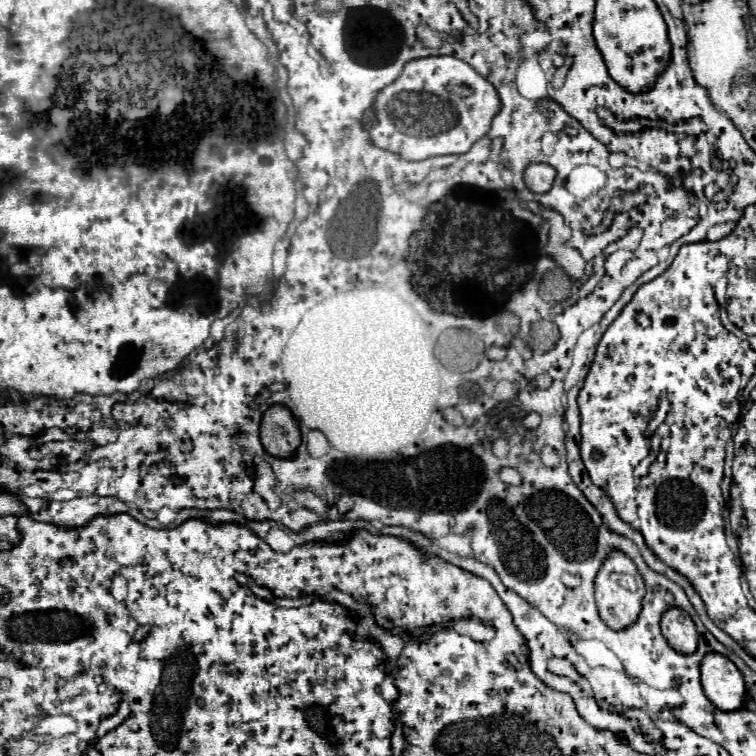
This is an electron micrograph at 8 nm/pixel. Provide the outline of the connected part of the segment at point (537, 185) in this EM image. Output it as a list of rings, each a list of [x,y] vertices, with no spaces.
[[[528,165],[528,169],[524,171],[524,181],[528,185],[530,191],[534,193],[548,193],[552,189],[552,183],[556,179],[556,169],[552,169],[550,165]]]

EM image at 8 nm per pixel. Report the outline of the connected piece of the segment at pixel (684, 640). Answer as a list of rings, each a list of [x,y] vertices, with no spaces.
[[[670,607],[664,611],[660,621],[662,635],[666,637],[668,645],[680,653],[694,653],[698,645],[698,631],[694,621],[688,613],[678,607]]]

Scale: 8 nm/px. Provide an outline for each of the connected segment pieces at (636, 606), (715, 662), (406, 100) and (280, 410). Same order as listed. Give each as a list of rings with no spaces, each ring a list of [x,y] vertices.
[[[618,549],[610,551],[596,575],[594,589],[596,589],[596,605],[598,605],[600,617],[608,627],[624,629],[638,619],[642,597],[644,597],[644,579],[628,555],[624,555]]]
[[[708,653],[700,665],[702,687],[706,697],[722,711],[734,711],[744,703],[744,679],[736,665],[720,655]]]
[[[452,55],[424,57],[406,63],[402,75],[378,95],[372,113],[368,113],[368,123],[370,123],[370,135],[378,147],[394,151],[402,155],[402,159],[420,161],[436,155],[468,153],[476,141],[488,135],[490,123],[500,113],[500,109],[502,101],[494,85],[486,77],[482,77],[476,69],[472,69],[468,63]]]
[[[272,405],[264,417],[260,427],[260,439],[264,449],[280,459],[292,459],[302,443],[300,429],[292,413],[282,405]]]

